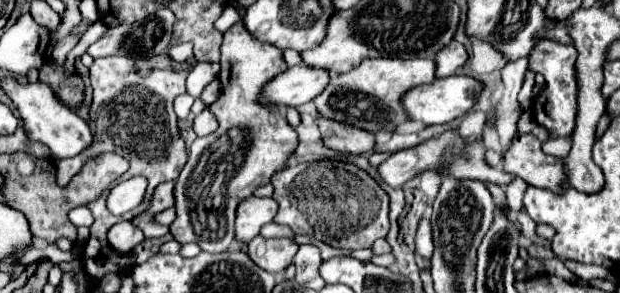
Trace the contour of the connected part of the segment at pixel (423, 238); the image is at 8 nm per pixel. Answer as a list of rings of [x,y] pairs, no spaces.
[[[423,217],[419,221],[417,227],[417,235],[415,235],[415,245],[417,245],[417,253],[425,259],[431,257],[431,249],[433,249],[433,241],[431,241],[431,223],[427,217]]]

